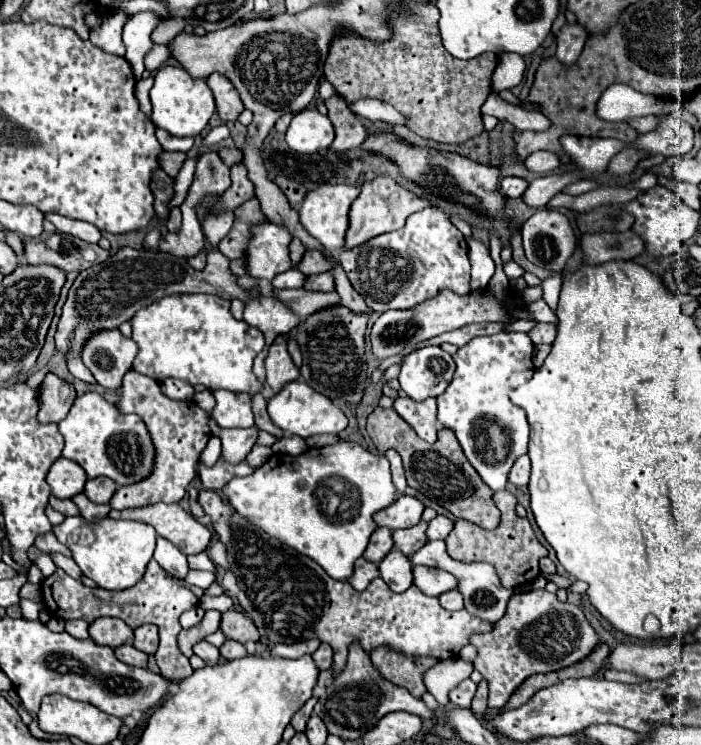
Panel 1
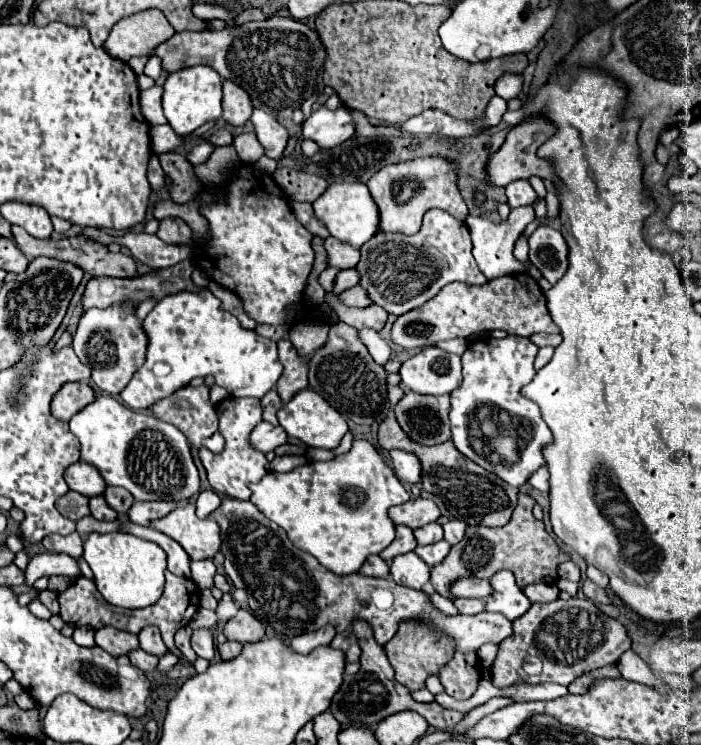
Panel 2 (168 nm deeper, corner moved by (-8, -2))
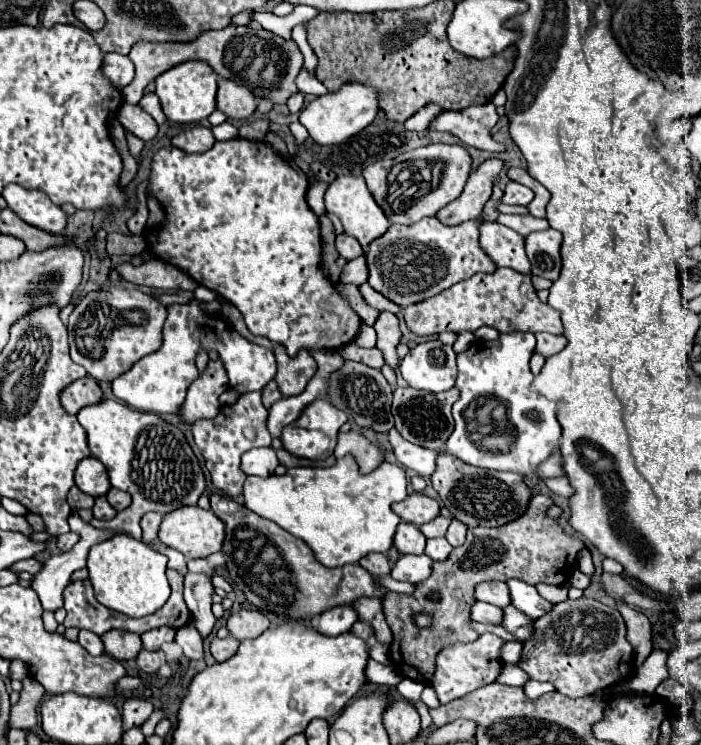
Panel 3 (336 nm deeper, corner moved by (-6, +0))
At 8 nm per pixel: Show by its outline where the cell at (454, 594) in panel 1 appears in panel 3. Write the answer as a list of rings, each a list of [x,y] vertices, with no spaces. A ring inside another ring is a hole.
[[[475,600],[471,604],[471,618],[477,620],[477,622],[483,622],[483,624],[499,624],[499,614],[501,614],[501,608],[491,606],[487,602]]]

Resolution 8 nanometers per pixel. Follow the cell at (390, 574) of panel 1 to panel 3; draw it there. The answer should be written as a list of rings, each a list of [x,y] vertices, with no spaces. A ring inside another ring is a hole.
[[[421,554],[421,556],[401,556],[391,568],[391,576],[393,576],[393,580],[419,584],[419,582],[425,582],[429,578],[431,564],[433,564],[433,560],[427,558],[425,554]]]

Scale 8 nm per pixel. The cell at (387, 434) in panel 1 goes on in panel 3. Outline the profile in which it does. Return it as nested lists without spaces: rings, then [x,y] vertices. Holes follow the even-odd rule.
[[[441,452],[437,456],[437,470],[431,476],[431,484],[435,492],[441,496],[443,506],[451,512],[453,518],[467,524],[469,528],[475,526],[503,526],[527,508],[527,502],[531,498],[529,486],[523,482],[521,474],[511,472],[495,472],[485,468],[467,466],[463,460]]]

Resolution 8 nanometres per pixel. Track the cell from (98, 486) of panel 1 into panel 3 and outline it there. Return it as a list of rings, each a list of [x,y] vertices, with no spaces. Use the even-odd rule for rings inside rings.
[[[111,488],[111,490],[107,492],[107,500],[109,500],[109,504],[111,504],[115,510],[123,510],[123,508],[127,508],[127,506],[131,504],[131,496],[129,496],[127,492],[115,490],[115,488]]]

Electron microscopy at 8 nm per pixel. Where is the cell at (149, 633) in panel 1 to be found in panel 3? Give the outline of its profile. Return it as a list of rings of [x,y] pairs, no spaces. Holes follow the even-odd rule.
[[[161,626],[161,628],[155,628],[155,630],[141,634],[145,650],[159,650],[161,644],[173,642],[173,638],[175,638],[175,632],[169,626]]]

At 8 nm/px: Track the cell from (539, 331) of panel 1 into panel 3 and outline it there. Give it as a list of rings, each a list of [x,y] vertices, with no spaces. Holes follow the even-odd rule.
[[[537,332],[535,338],[537,338],[537,352],[541,352],[545,358],[549,358],[551,354],[563,350],[563,346],[565,346],[565,338],[563,338],[563,336]]]

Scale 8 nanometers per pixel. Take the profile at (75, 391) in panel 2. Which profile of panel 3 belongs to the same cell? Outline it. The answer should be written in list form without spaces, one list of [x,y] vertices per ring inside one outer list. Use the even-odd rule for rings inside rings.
[[[85,376],[81,380],[75,380],[73,384],[69,384],[61,392],[61,406],[69,414],[77,414],[81,408],[85,408],[89,404],[97,404],[99,400],[101,400],[101,388],[89,376]]]

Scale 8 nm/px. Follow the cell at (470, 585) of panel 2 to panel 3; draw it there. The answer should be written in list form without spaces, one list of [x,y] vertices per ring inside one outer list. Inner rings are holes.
[[[481,582],[475,586],[475,598],[481,602],[489,602],[495,604],[499,608],[511,604],[509,598],[509,590],[505,582]]]

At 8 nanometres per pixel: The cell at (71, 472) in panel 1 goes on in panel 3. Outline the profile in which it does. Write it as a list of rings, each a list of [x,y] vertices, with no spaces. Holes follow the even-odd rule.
[[[83,458],[75,468],[75,486],[89,496],[105,496],[111,488],[107,470],[97,458]]]

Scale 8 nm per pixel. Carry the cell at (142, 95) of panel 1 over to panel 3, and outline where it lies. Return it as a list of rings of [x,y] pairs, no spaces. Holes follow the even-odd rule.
[[[155,92],[145,94],[145,96],[141,98],[139,106],[141,106],[147,114],[151,114],[151,116],[155,118],[155,122],[157,122],[157,124],[163,124],[163,122],[167,120],[167,118],[165,118],[165,114],[163,114],[163,110],[161,110],[161,104],[159,104],[159,98],[157,98],[157,94],[155,94]]]

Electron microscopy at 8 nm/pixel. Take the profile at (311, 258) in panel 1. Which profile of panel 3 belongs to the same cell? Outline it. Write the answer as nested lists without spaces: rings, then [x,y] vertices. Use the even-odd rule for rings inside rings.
[[[339,234],[335,238],[335,248],[337,248],[339,256],[345,260],[353,260],[353,258],[359,258],[363,254],[363,248],[359,246],[359,242],[355,242],[355,238],[351,238],[347,234]]]

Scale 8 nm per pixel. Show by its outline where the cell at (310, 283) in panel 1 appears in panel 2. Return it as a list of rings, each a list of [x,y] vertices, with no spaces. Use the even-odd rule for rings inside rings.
[[[351,268],[351,270],[341,270],[341,272],[335,276],[335,288],[333,288],[333,292],[339,294],[339,292],[343,292],[343,290],[349,290],[349,288],[357,286],[357,284],[359,284],[359,272],[357,272],[355,268]]]

